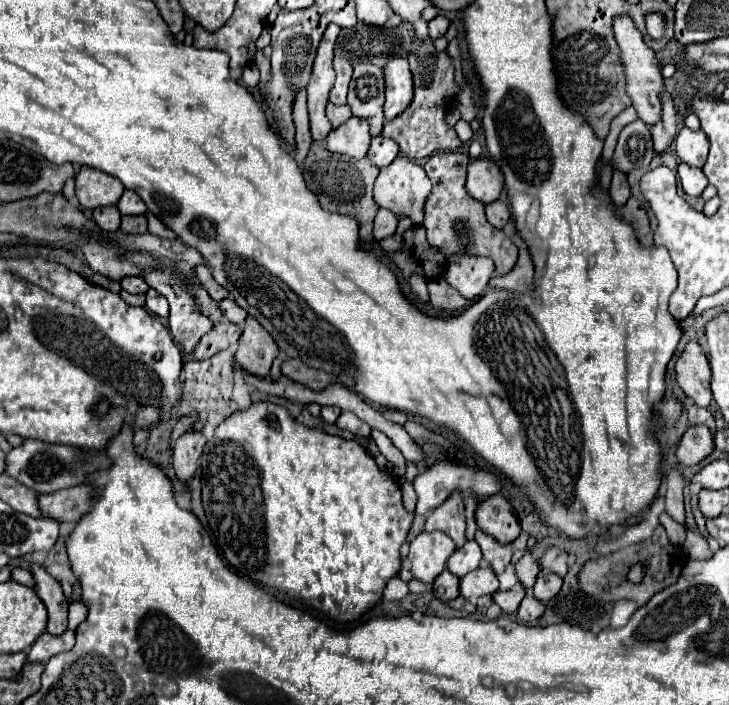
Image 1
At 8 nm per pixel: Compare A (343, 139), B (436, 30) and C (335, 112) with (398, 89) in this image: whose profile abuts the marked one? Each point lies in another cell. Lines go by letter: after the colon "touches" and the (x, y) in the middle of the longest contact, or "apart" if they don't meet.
A: apart
B: apart
C: apart

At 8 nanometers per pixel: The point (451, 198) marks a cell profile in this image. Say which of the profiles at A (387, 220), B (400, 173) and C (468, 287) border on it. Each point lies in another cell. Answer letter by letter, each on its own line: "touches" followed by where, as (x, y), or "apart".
A: apart
B: touches (429, 194)
C: touches (477, 256)

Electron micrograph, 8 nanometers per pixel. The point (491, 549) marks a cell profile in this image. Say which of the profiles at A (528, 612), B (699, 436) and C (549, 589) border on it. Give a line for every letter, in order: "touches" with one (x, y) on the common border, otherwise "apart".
A: apart
B: apart
C: apart

